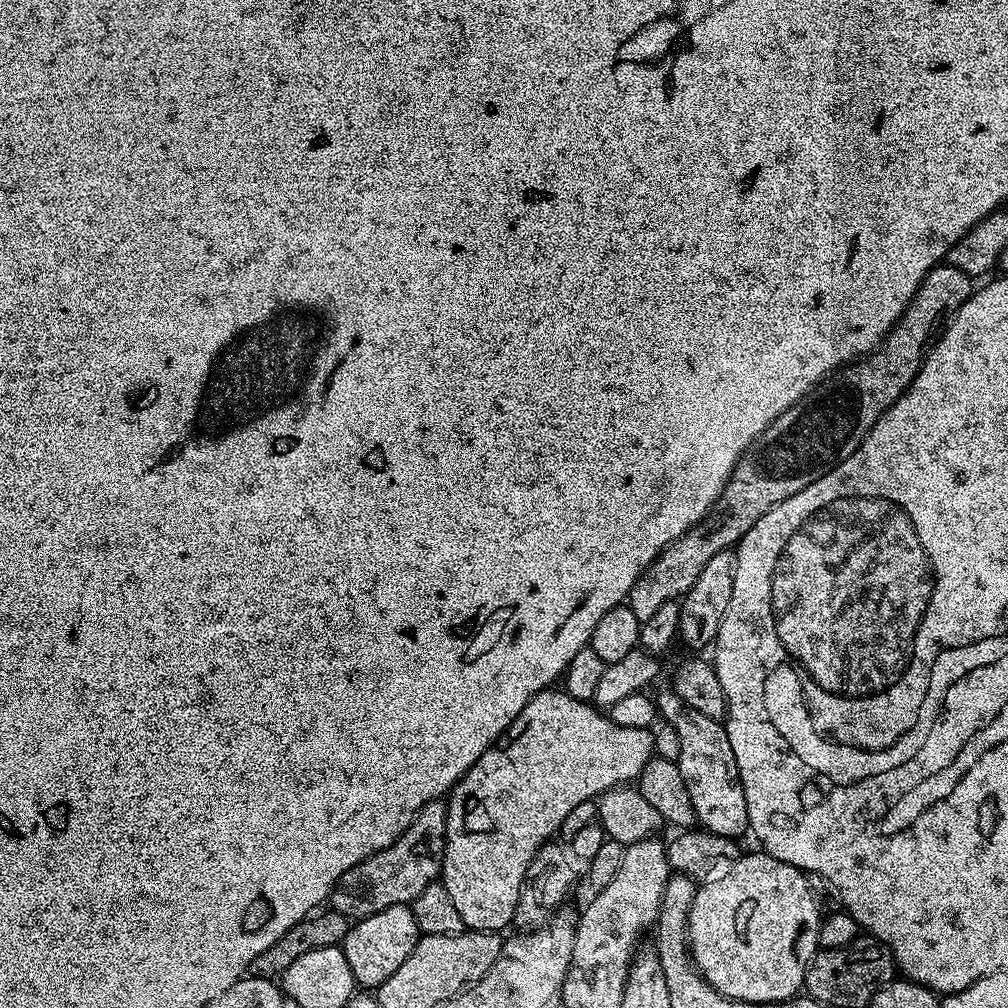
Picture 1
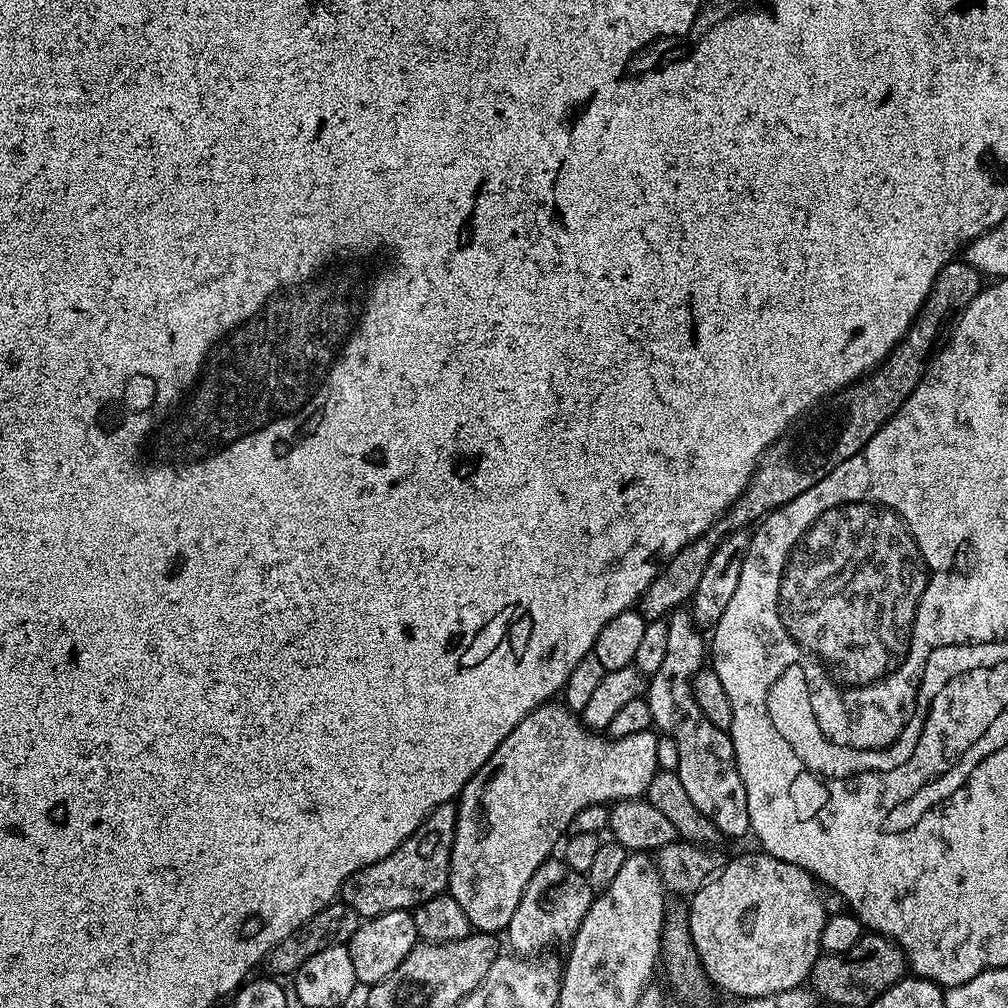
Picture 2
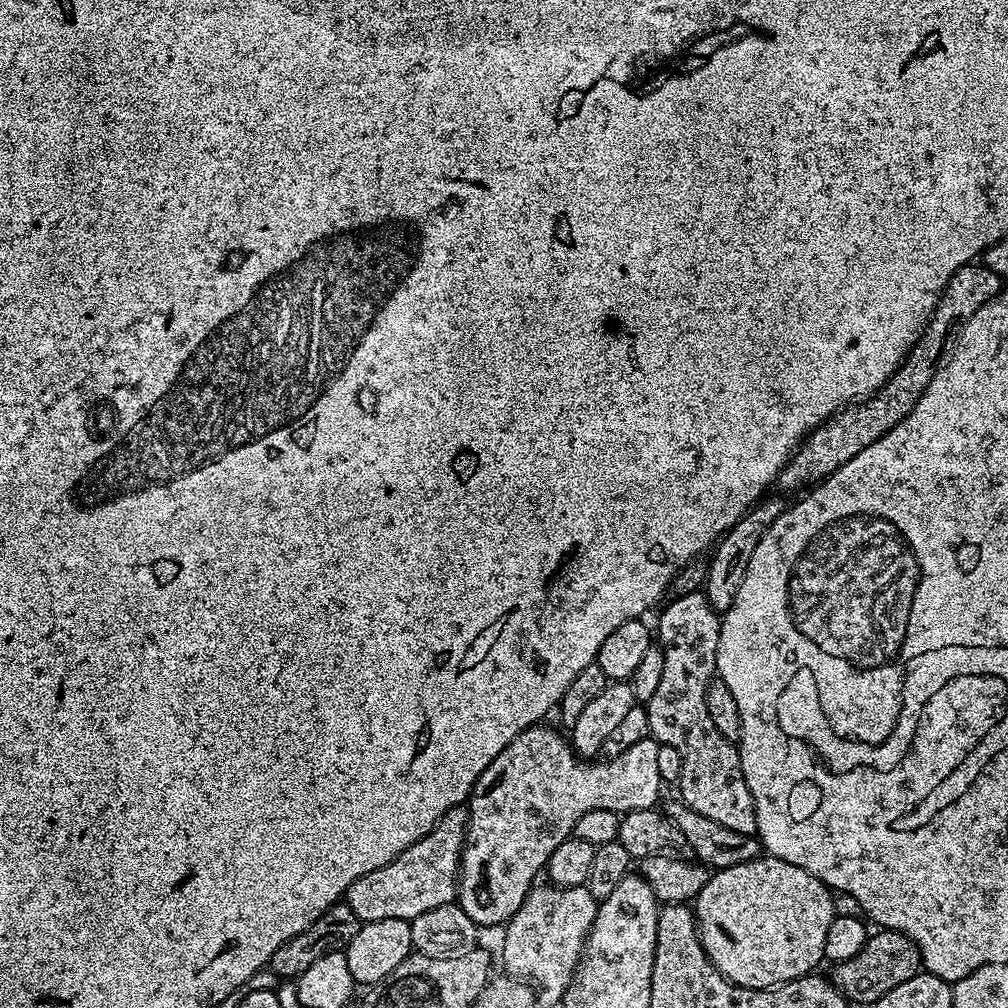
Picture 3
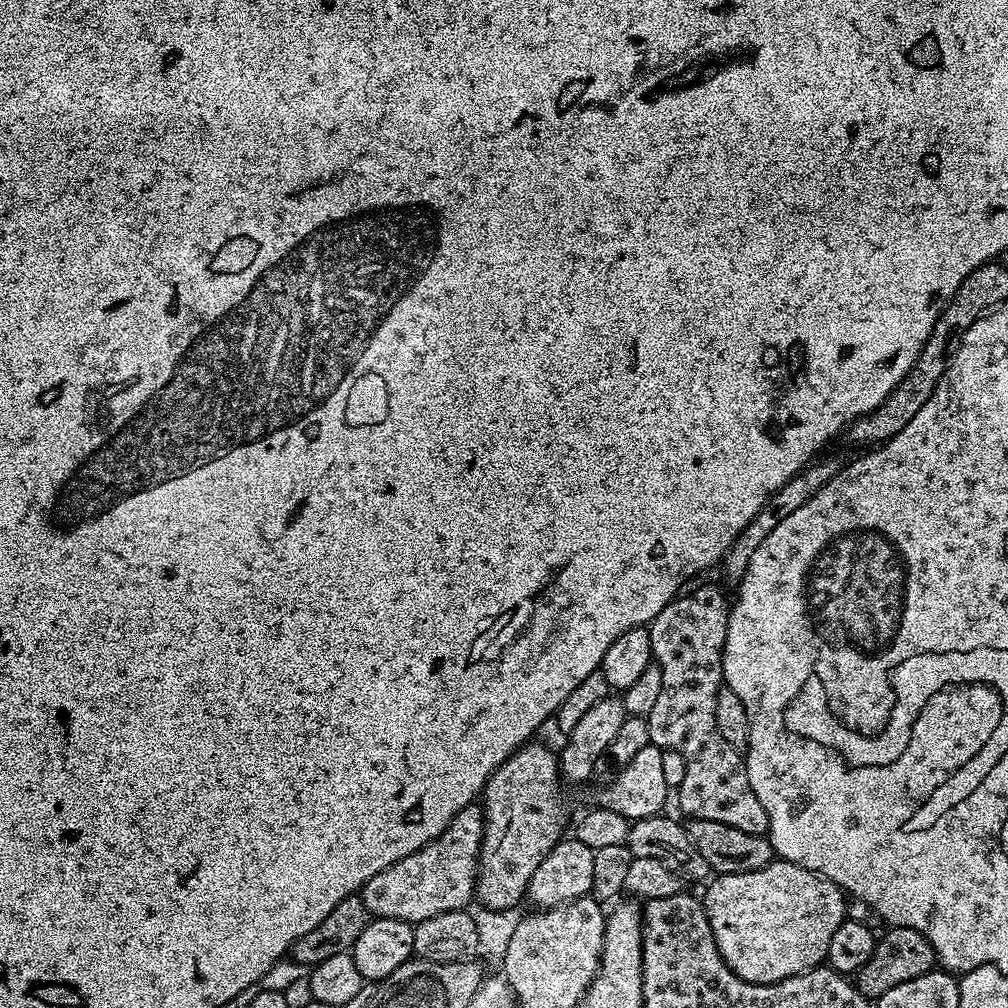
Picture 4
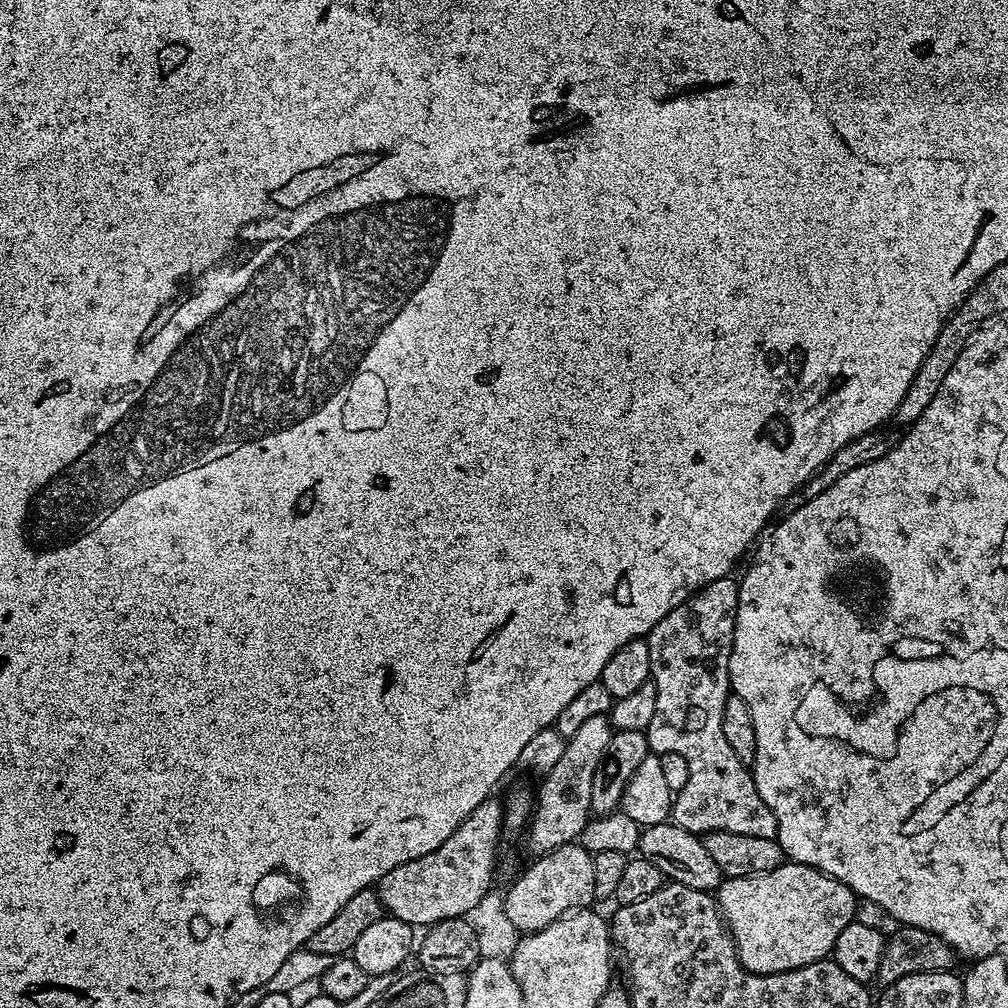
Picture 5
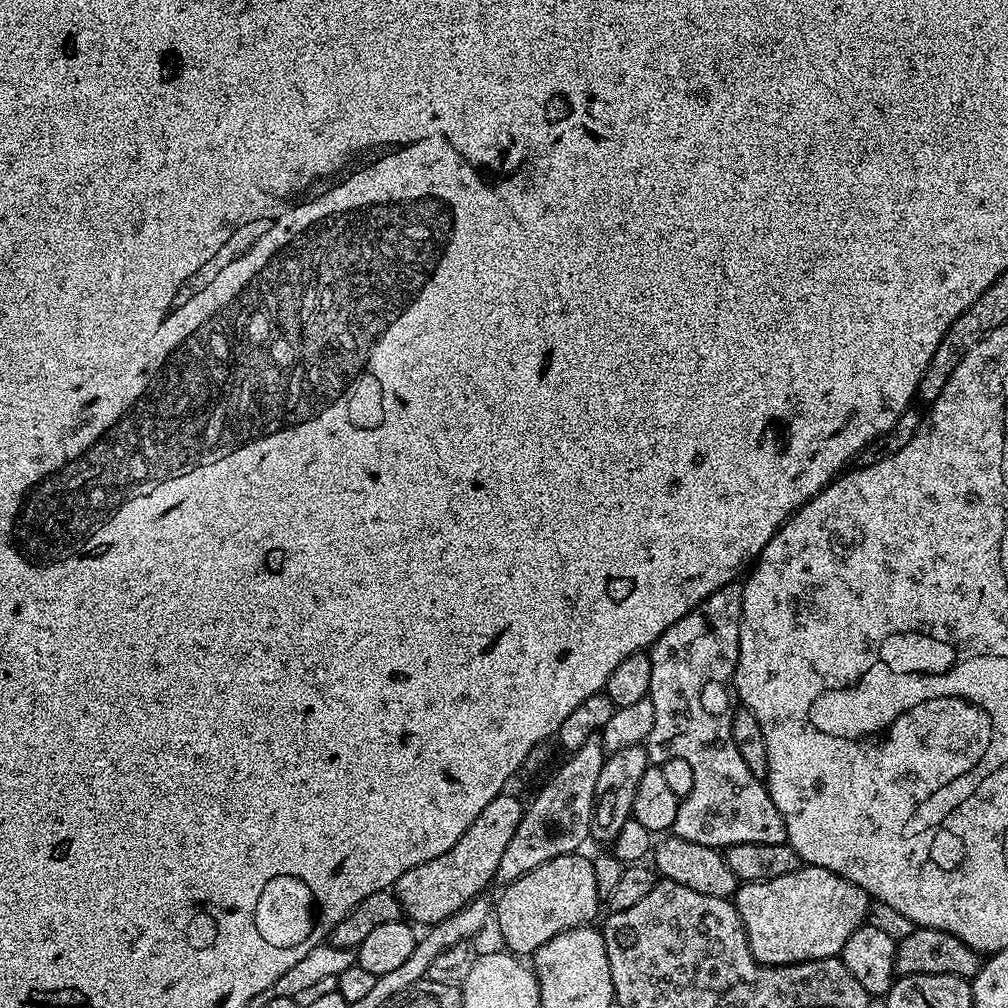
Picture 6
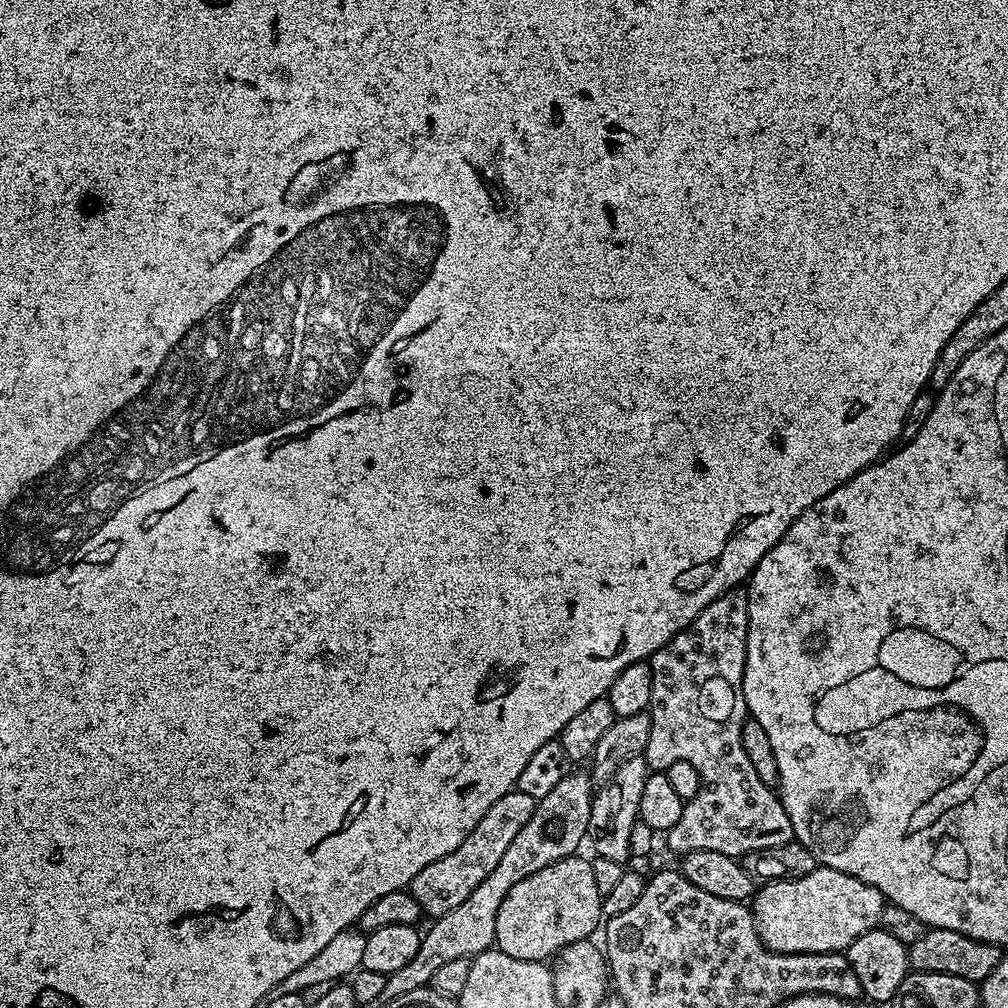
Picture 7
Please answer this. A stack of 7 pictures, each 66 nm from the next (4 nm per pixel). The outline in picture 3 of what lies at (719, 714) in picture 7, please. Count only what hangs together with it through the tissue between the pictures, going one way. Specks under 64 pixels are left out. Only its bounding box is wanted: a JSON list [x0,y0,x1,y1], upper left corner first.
[646,591,756,836]

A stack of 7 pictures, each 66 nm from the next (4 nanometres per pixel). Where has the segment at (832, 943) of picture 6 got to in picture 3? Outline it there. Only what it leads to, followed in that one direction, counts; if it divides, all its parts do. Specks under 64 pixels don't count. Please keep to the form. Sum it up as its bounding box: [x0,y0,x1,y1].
[694,854,836,988]

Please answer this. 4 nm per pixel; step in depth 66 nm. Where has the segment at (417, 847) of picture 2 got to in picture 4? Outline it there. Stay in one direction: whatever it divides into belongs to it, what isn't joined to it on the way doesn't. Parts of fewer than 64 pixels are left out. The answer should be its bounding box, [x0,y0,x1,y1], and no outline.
[358,803,483,926]

